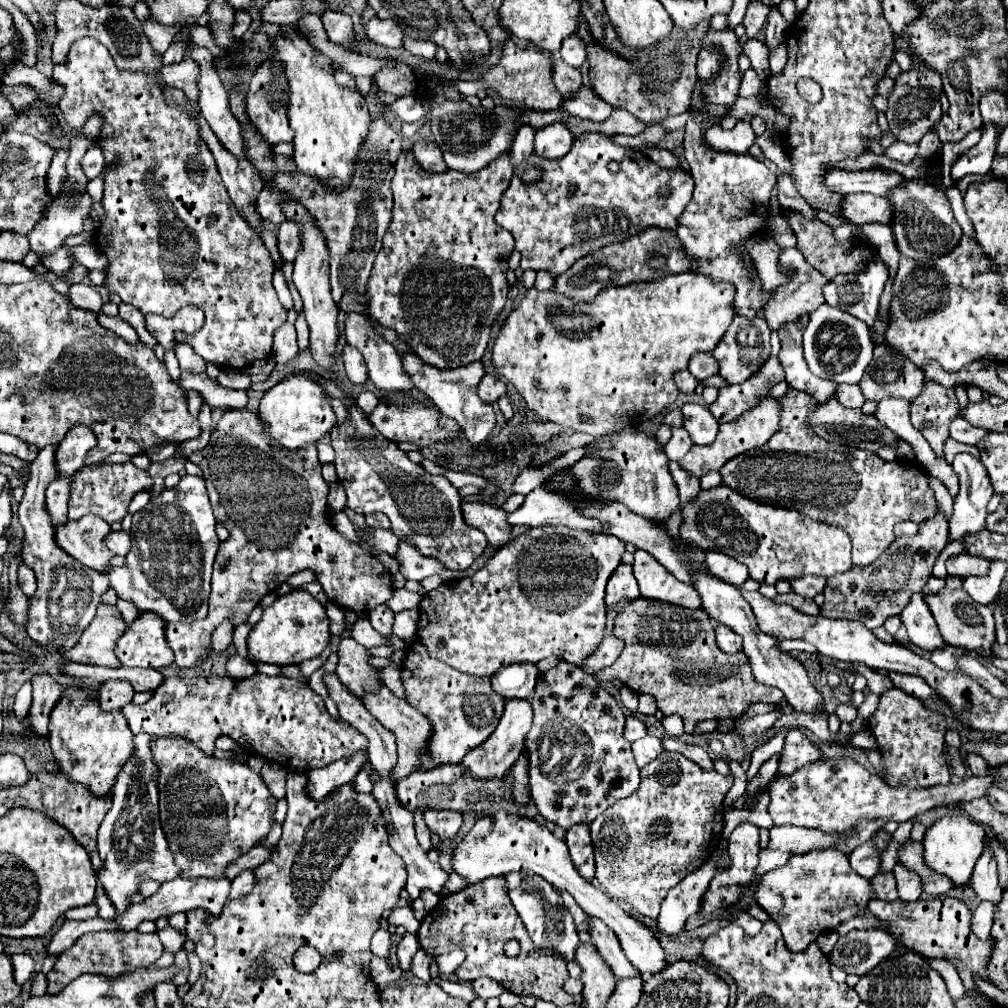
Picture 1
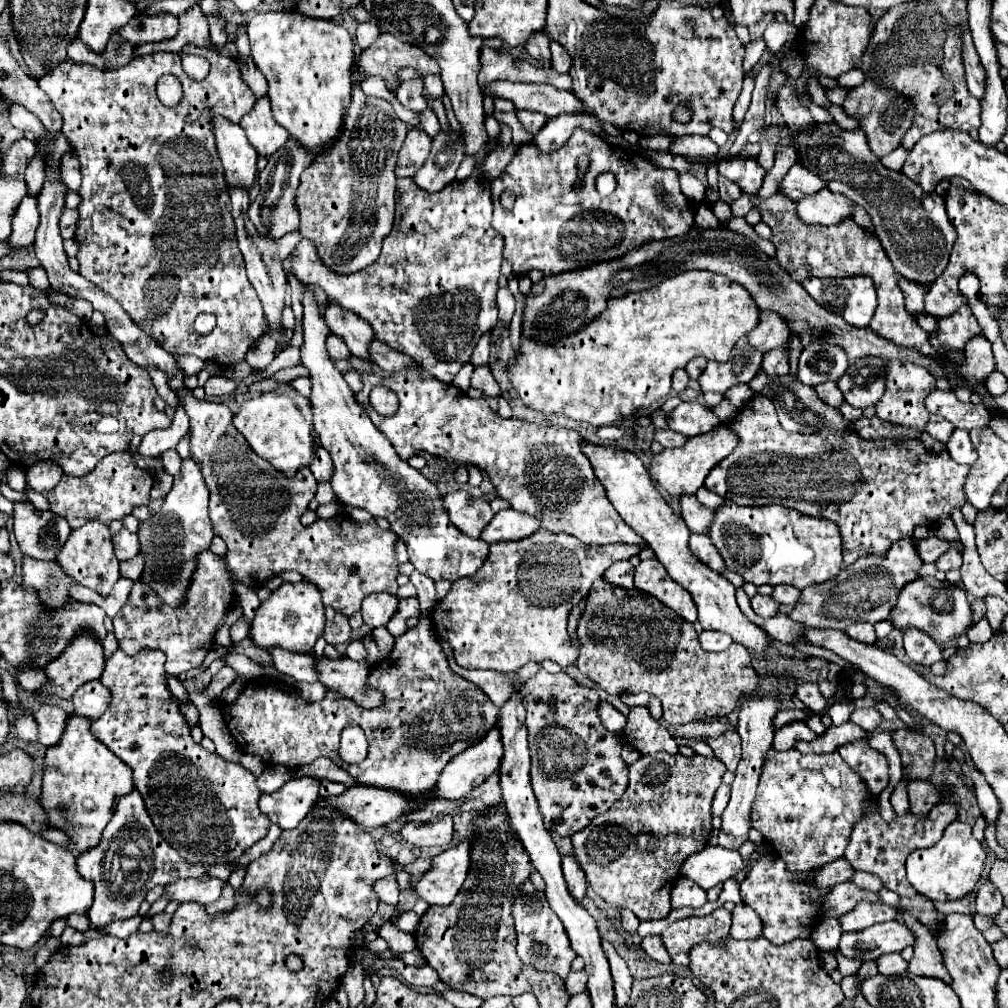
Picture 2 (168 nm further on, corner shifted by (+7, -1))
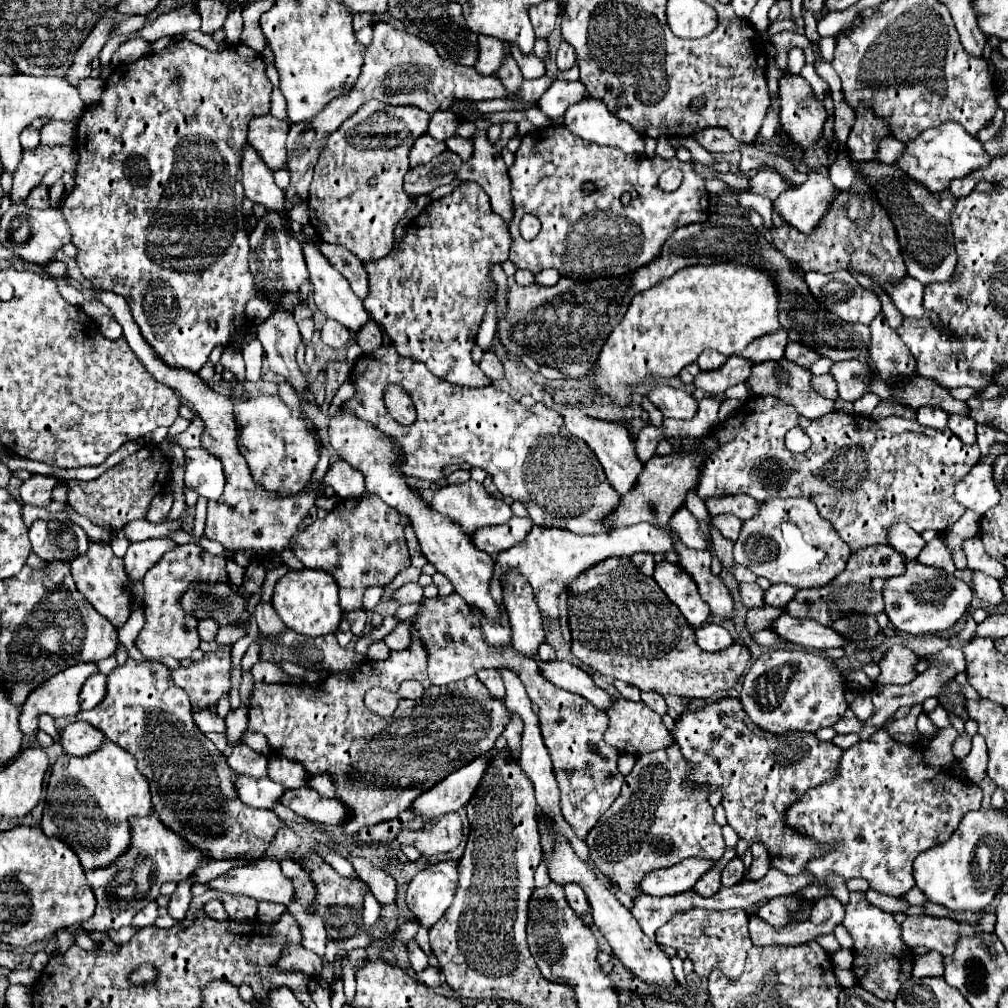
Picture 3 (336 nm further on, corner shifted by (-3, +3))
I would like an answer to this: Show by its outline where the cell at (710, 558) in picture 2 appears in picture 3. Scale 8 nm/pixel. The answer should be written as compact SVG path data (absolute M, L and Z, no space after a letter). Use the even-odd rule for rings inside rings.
M687 507L679 509L679 513L675 513L675 517L671 517L669 525L671 525L671 529L675 529L675 533L679 533L679 539L687 547L699 549L699 551L705 551L709 547L707 539L705 539L705 531L701 529L699 521L693 517L693 513Z

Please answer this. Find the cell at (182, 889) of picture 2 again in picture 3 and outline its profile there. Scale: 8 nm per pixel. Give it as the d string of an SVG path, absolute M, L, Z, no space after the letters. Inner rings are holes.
M257 857L243 867L233 867L225 875L209 881L211 889L247 895L257 901L271 901L289 905L295 899L295 889L291 879L287 879L275 857Z

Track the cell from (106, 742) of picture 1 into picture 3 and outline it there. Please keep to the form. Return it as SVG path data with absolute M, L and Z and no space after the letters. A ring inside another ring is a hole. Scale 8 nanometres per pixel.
M107 741L91 755L61 755L57 759L47 785L41 829L45 835L57 837L69 845L77 853L83 871L105 869L131 845L129 819L151 813L149 783L137 771L135 757L113 741Z

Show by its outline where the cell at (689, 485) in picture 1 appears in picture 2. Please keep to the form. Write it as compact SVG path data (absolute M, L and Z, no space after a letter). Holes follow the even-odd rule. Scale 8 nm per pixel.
M695 495L679 497L679 507L681 507L681 517L691 529L691 533L705 533L709 529L709 523L713 521L713 511L705 509L705 505L701 505Z

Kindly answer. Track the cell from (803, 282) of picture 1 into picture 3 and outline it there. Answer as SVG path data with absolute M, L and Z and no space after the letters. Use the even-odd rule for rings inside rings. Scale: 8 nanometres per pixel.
M779 329L779 333L771 333L767 337L759 337L759 341L753 341L751 345L747 345L747 349L743 349L743 353L739 357L755 363L763 363L763 361L779 361L785 353L785 345L787 345L787 331Z

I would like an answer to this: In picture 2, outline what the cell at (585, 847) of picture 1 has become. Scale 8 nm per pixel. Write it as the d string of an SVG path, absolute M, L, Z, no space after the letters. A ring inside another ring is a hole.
M563 857L563 875L567 881L569 893L573 893L573 899L583 901L585 889L587 889L587 877L585 877L585 871L581 871L581 865L577 865L575 857Z

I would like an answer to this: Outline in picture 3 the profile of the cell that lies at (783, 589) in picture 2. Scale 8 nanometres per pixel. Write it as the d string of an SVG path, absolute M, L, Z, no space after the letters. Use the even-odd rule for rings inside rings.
M783 583L771 585L771 587L765 591L765 595L763 595L765 605L771 605L771 607L785 607L785 605L791 601L791 597L795 595L795 591L797 591L795 587L783 585Z

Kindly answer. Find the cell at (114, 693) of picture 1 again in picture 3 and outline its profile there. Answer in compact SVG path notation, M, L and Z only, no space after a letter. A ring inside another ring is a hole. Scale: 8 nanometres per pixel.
M97 671L83 683L83 691L79 693L81 709L93 709L95 705L99 705L99 701L103 701L103 697L105 697L105 681L107 681L107 677Z

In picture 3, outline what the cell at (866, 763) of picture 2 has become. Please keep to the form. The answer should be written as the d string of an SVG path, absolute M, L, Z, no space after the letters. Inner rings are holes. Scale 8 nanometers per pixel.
M879 729L871 739L859 741L851 749L843 751L841 763L839 763L839 773L831 777L831 781L825 781L823 785L817 785L815 789L809 789L787 809L785 813L785 825L789 829L795 829L797 833L803 833L819 845L829 845L831 851L821 853L819 857L811 857L807 863L807 871L815 877L813 885L803 887L795 895L787 897L775 897L761 905L755 915L763 919L769 925L783 927L787 925L787 909L795 909L795 901L799 897L807 897L811 905L819 901L819 897L829 895L827 887L827 875L829 873L839 873L845 879L861 877L869 883L871 889L893 895L893 897L903 897L911 887L915 887L913 881L913 861L919 853L923 853L929 847L939 845L941 841L947 841L957 825L961 823L963 815L971 809L979 809L983 801L983 791L977 783L963 783L965 779L955 777L949 769L935 769L925 765L923 759L923 747L919 743L905 745L895 741L885 729Z

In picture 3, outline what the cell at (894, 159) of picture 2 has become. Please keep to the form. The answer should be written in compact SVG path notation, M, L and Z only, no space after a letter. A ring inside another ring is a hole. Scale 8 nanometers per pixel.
M891 135L889 137L883 137L883 139L877 141L877 159L891 165L901 155L903 147L905 145L901 141L897 141L895 137L891 137Z

